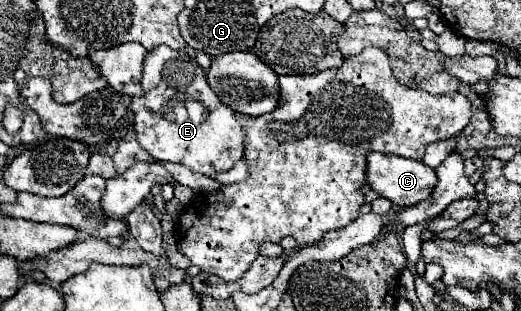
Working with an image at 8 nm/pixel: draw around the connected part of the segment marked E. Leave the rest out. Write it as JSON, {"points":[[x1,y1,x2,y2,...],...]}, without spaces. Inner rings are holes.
{"points":[[160,45,156,50,150,50,144,58,144,74,142,74,142,90,144,96,132,98,134,124,136,124,136,140,140,146,156,160,162,162,178,162,188,166,194,172,204,176,212,176,218,172,226,172,234,166,236,160,244,154,244,130,240,130,234,112,218,100,204,78,204,70,195,59,184,61,181,54,168,46]]}

